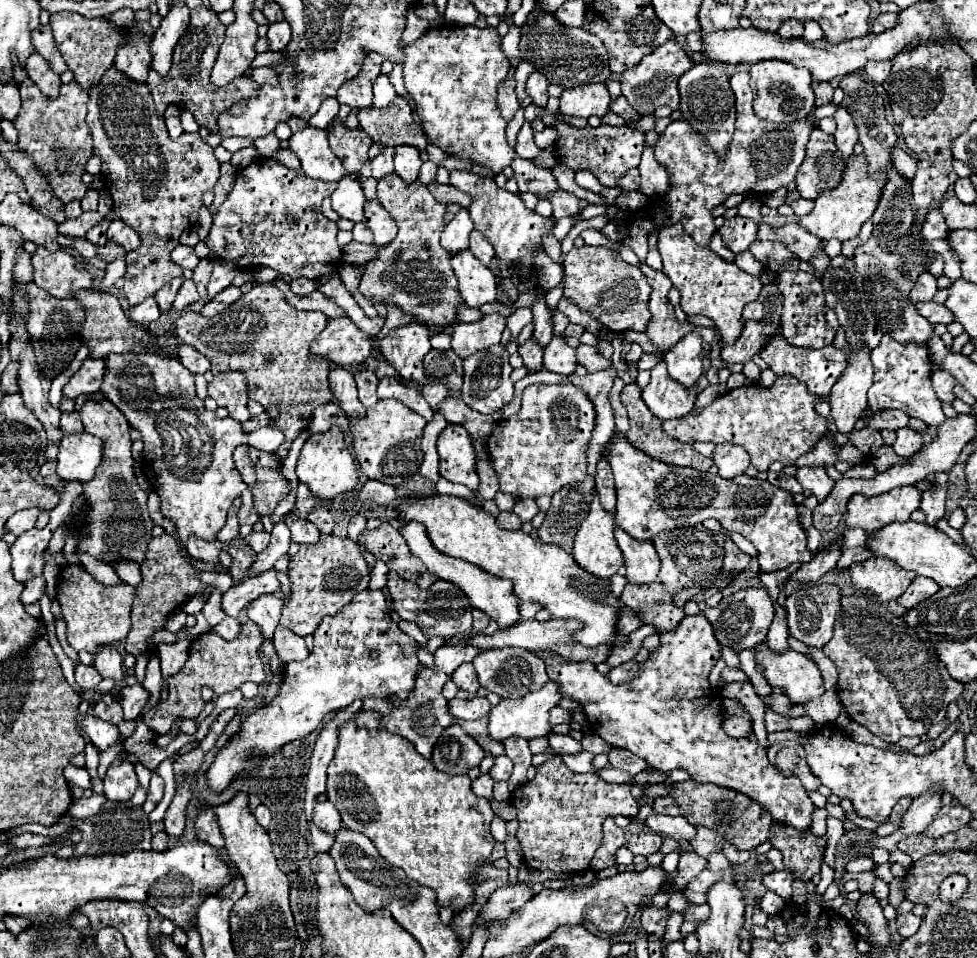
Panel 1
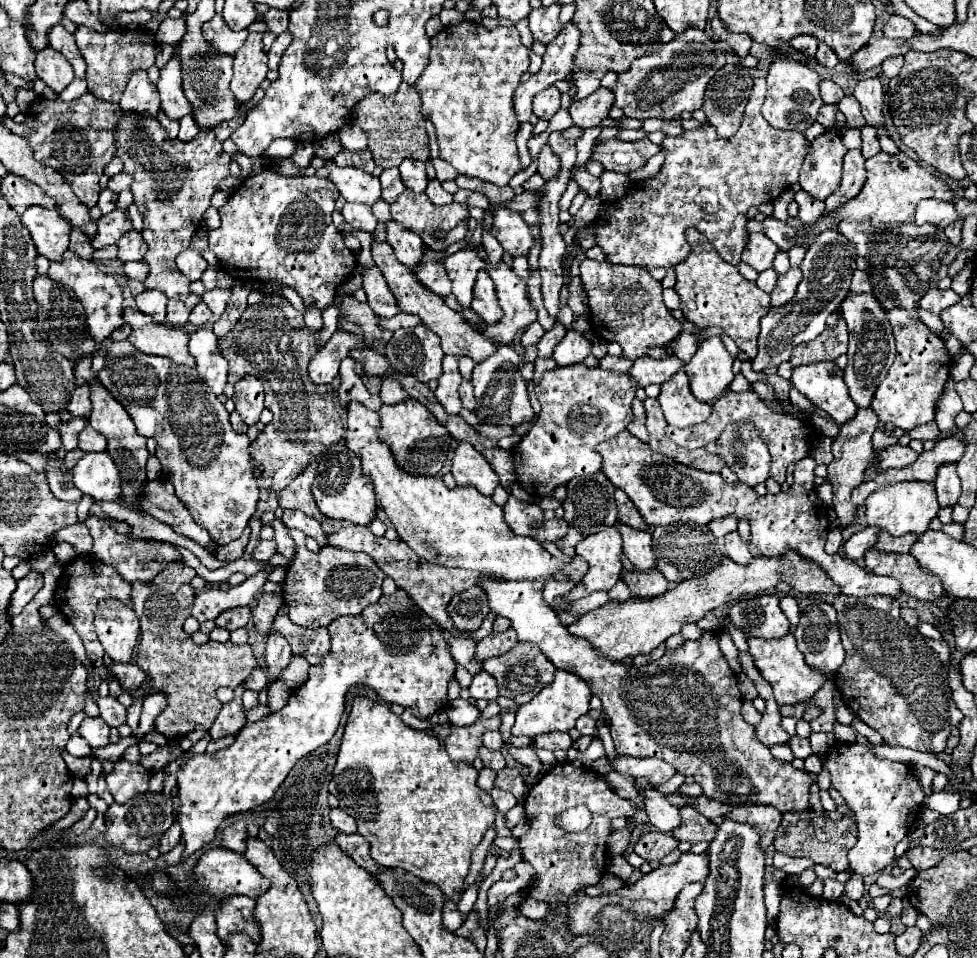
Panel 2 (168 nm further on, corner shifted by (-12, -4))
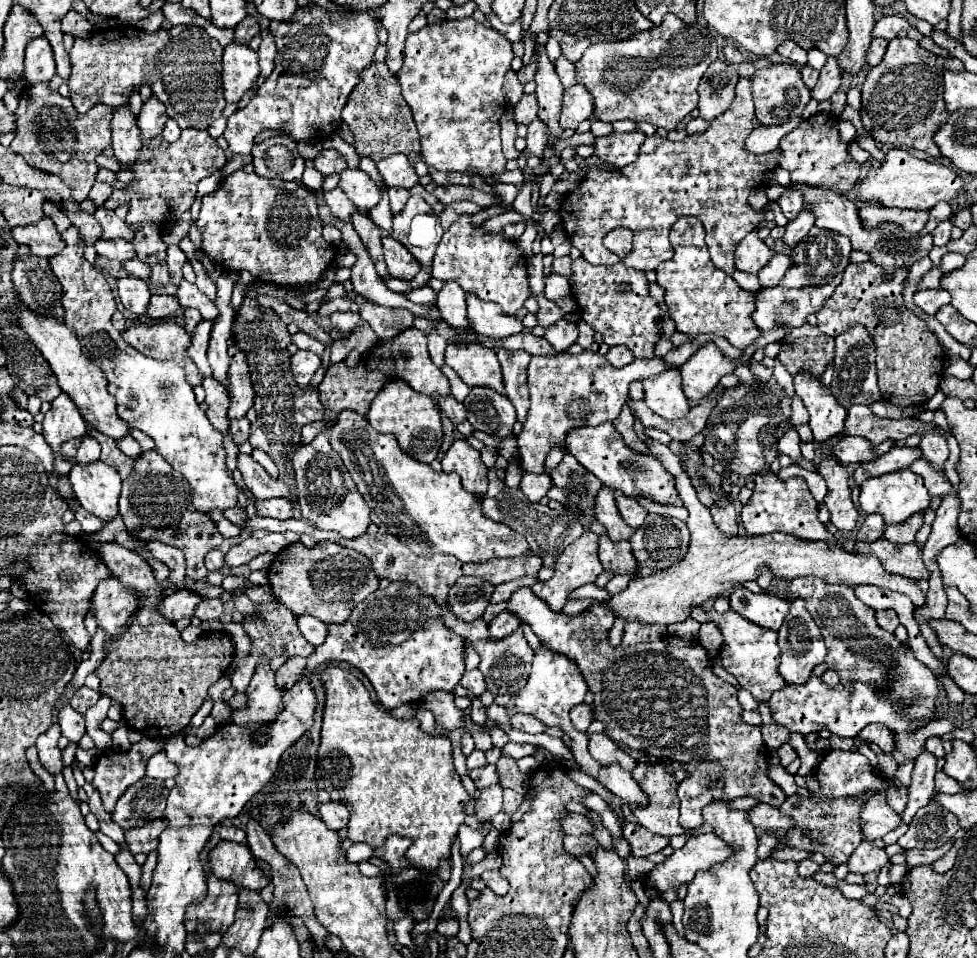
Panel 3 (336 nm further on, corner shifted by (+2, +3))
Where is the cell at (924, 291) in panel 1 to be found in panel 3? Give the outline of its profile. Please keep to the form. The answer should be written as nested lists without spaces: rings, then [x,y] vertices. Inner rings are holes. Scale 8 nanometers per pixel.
[[[930,288],[914,292],[914,304],[922,308],[926,314],[936,314],[940,306],[950,302],[950,294],[944,288]]]

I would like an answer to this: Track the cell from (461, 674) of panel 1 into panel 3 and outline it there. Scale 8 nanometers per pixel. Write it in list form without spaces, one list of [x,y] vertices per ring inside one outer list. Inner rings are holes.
[[[478,668],[464,672],[464,676],[462,676],[462,680],[460,680],[460,686],[464,686],[464,688],[466,688],[470,694],[474,694],[474,696],[480,696],[480,694],[486,690],[484,676],[482,676],[482,672],[480,672]]]

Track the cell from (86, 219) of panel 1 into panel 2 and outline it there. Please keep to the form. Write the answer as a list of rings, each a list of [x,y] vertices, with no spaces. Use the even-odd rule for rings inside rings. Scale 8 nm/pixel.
[[[114,209],[98,219],[98,235],[92,239],[92,247],[102,249],[106,245],[114,245],[124,233],[132,229],[134,225],[128,219],[128,209]]]

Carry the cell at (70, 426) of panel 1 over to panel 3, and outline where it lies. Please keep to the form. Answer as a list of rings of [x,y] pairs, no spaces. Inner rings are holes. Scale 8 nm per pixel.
[[[90,434],[82,436],[82,442],[78,446],[78,454],[76,454],[76,462],[86,464],[86,462],[94,462],[100,458],[100,444],[96,442],[96,438],[92,438]]]

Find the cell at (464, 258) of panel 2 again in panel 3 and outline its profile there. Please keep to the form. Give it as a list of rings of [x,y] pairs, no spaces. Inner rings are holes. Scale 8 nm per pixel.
[[[444,280],[442,290],[438,292],[440,318],[454,328],[470,328],[466,318],[466,292],[454,284],[454,280]]]

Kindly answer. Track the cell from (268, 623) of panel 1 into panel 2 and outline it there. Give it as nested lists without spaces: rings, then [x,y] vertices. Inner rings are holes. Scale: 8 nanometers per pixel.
[[[268,635],[268,643],[266,643],[266,651],[264,651],[264,659],[266,659],[266,667],[268,667],[268,683],[274,683],[280,679],[282,671],[288,667],[290,659],[292,659],[292,651],[288,641],[282,635]]]

